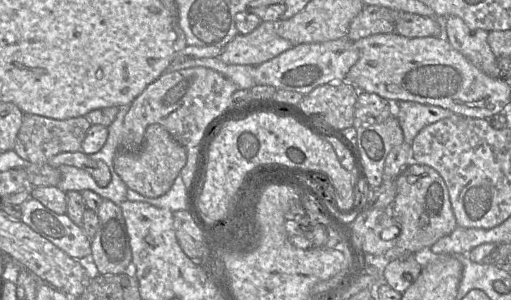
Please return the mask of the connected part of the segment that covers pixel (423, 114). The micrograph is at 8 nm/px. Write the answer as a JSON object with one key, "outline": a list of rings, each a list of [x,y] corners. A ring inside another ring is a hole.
{"outline":[[[389,100],[390,113],[397,117],[404,134],[404,141],[412,145],[416,135],[425,126],[454,115],[449,109],[415,101]]]}

